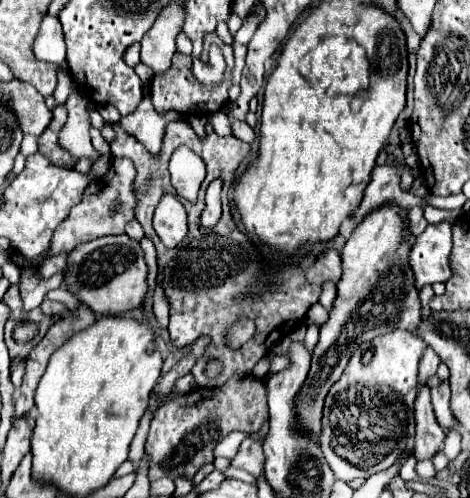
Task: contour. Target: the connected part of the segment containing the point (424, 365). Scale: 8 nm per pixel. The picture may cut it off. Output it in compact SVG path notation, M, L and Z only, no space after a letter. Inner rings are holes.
M426 347L426 349L424 349L424 355L422 355L422 359L420 359L420 375L418 375L420 383L426 383L426 379L436 373L438 363L440 363L440 357L436 355L436 351L430 349L430 347Z

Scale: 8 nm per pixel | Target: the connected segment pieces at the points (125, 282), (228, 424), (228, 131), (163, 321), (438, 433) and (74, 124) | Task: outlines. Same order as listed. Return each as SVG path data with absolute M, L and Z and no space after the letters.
M116 235L78 245L68 253L64 283L82 305L98 315L118 315L138 309L146 295L146 263L140 243L132 241L128 235Z
M234 377L220 389L194 389L176 399L162 399L146 441L146 451L152 455L150 481L160 477L176 479L178 475L192 479L204 463L214 461L212 449L220 439L232 431L258 433L266 419L266 385L256 377Z
M218 111L218 113L212 113L208 119L218 135L232 135L232 125L230 125L230 119L226 113Z
M156 284L153 296L153 312L158 322L158 325L167 329L169 324L169 303L164 298L163 289Z
M428 385L418 387L418 395L416 395L416 401L414 401L414 415L416 415L414 457L418 461L432 459L440 451L440 447L446 439L446 433L444 433L444 429L440 429L440 425L434 417Z
M77 90L72 92L65 102L68 109L68 121L60 131L60 145L68 149L74 157L90 157L92 161L98 159L96 149L90 143L90 117L86 111L86 97L80 97Z

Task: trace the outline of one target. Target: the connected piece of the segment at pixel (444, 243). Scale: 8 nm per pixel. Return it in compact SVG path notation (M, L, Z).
M448 221L428 225L426 231L416 237L410 249L410 267L414 271L416 289L422 289L424 285L434 285L438 281L446 283L452 277L452 247L452 223Z

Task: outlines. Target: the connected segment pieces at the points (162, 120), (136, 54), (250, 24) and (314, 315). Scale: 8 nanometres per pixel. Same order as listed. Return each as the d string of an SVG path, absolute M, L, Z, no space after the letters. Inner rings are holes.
M144 97L142 103L138 105L136 113L122 117L118 121L118 125L132 137L136 137L140 143L144 143L144 147L150 151L150 155L158 155L160 147L162 147L162 137L164 137L164 129L170 121L184 121L184 117L180 113L172 113L168 111L166 115L158 115L152 109L150 97Z
M134 43L126 49L124 53L124 61L130 65L130 67L136 67L140 63L140 43Z
M260 5L260 9L258 9L258 11L260 11L260 13L256 13L258 17L256 17L256 19L254 19L254 17L250 17L248 21L244 21L244 25L240 27L240 31L234 35L238 43L244 43L244 45L246 45L246 43L252 39L254 31L256 31L256 25L260 25L260 21L262 21L262 17L264 17L264 7Z
M316 303L316 305L312 305L310 309L308 309L308 313L306 313L306 317L304 317L304 321L310 325L310 323L316 323L316 325L322 325L324 321L328 319L328 311L320 305L320 303Z

